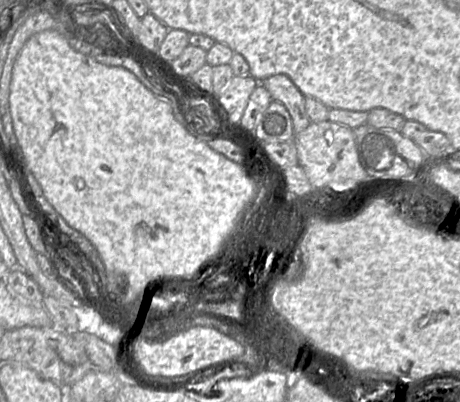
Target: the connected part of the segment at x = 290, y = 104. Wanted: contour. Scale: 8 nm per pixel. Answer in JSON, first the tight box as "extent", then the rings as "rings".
{"extent":[259,74,311,134],"rings":[[[277,74],[259,83],[270,93],[273,101],[278,101],[285,106],[292,119],[295,134],[309,126],[311,121],[305,109],[305,96],[289,77]]]}

